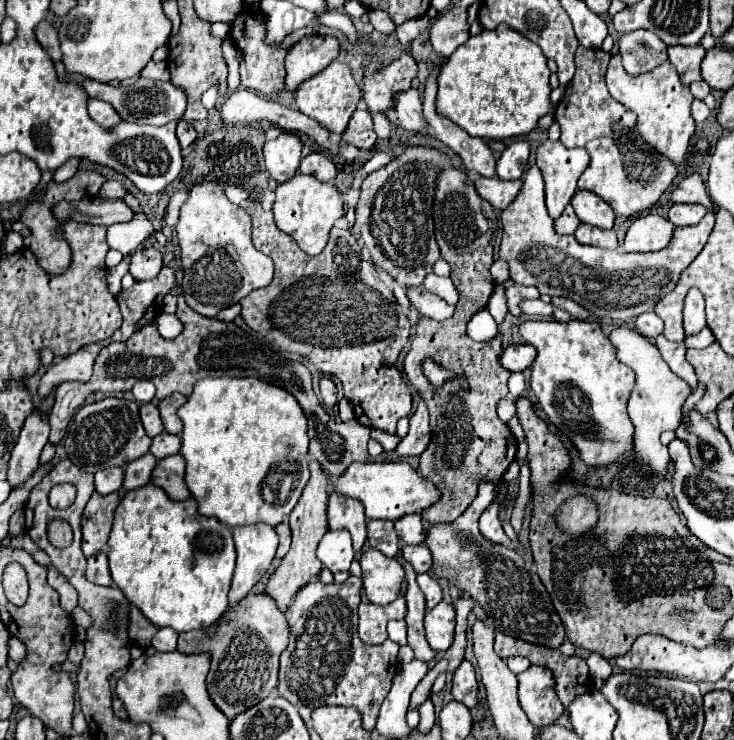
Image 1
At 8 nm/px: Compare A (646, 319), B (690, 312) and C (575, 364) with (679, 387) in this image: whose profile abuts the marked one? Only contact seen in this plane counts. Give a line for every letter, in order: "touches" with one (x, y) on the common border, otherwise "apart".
A: touches (642, 334)
B: apart
C: touches (631, 390)

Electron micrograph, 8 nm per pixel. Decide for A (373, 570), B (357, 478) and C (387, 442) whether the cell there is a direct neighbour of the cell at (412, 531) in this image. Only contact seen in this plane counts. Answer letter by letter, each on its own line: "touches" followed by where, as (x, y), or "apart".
A: apart
B: touches (407, 514)
C: apart

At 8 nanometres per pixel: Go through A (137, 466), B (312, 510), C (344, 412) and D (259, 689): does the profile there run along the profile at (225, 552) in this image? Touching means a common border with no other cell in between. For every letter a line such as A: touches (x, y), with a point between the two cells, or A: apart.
A: touches (138, 487)
B: apart
C: apart
D: touches (193, 630)

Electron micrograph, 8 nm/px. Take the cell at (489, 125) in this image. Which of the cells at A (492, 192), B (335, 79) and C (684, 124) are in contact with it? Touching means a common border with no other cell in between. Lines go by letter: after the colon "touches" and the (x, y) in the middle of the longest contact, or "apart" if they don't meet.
A: apart
B: apart
C: apart

